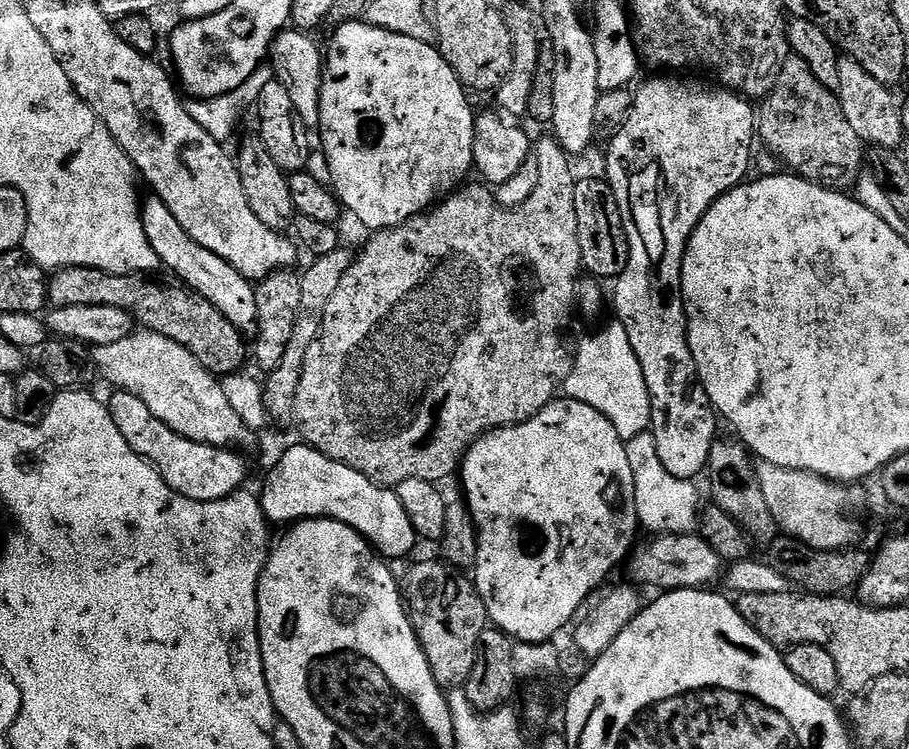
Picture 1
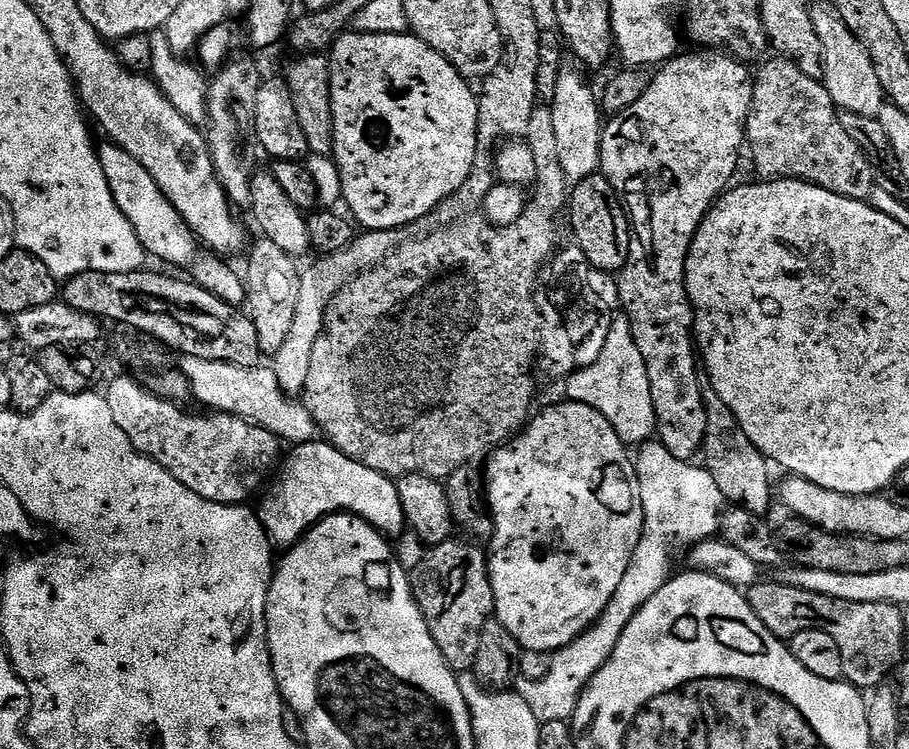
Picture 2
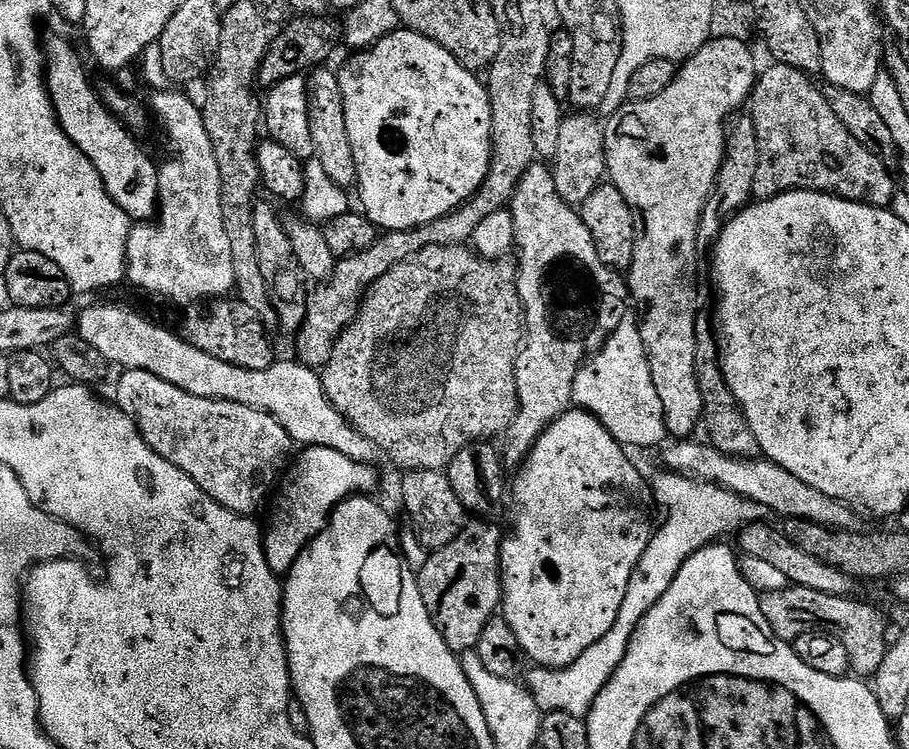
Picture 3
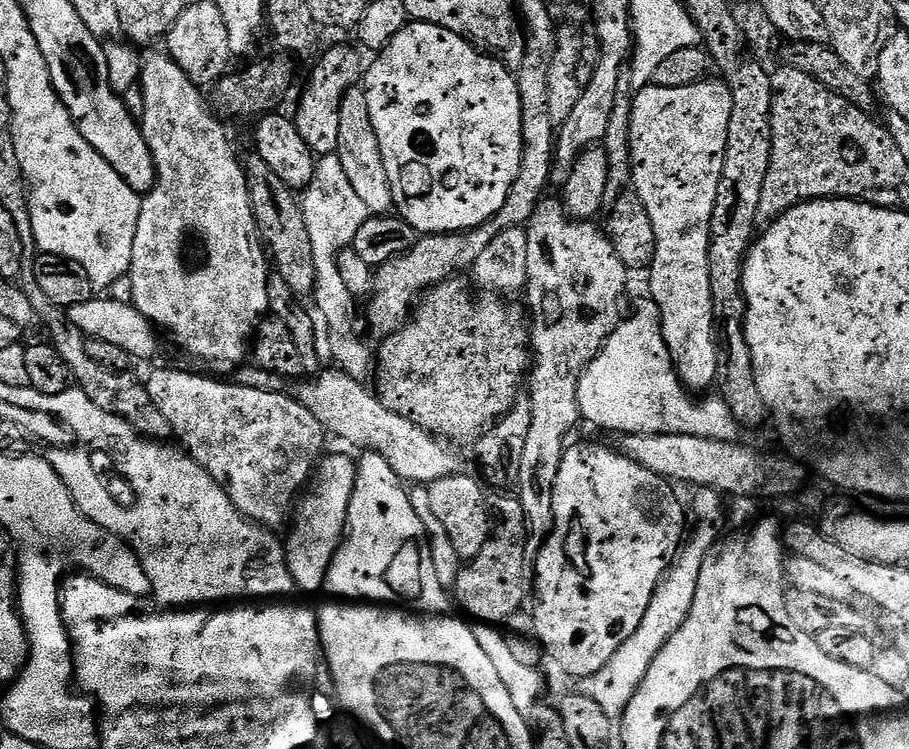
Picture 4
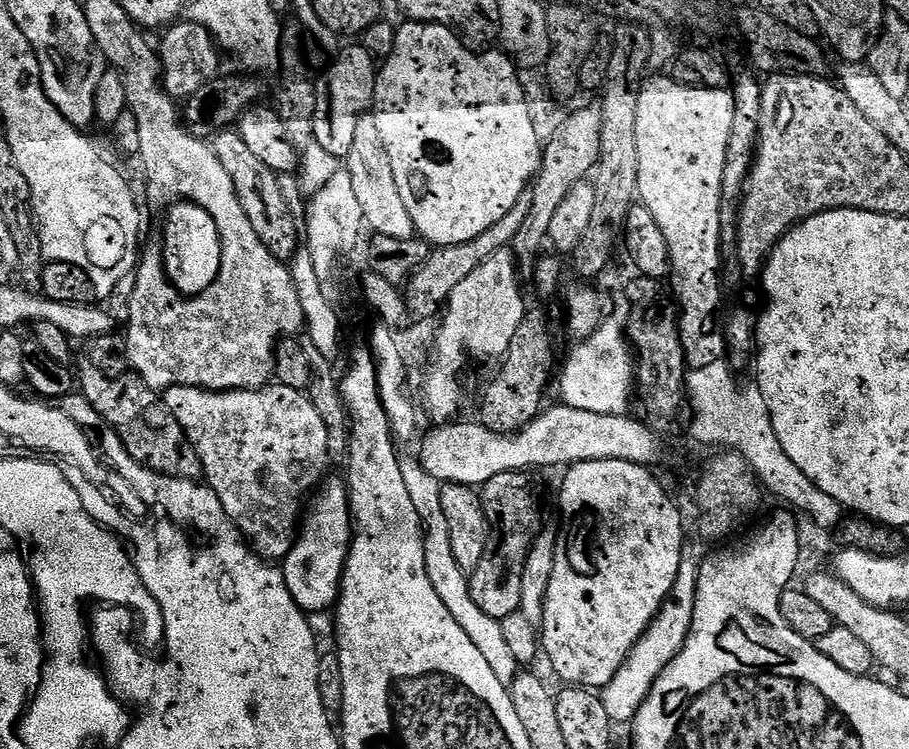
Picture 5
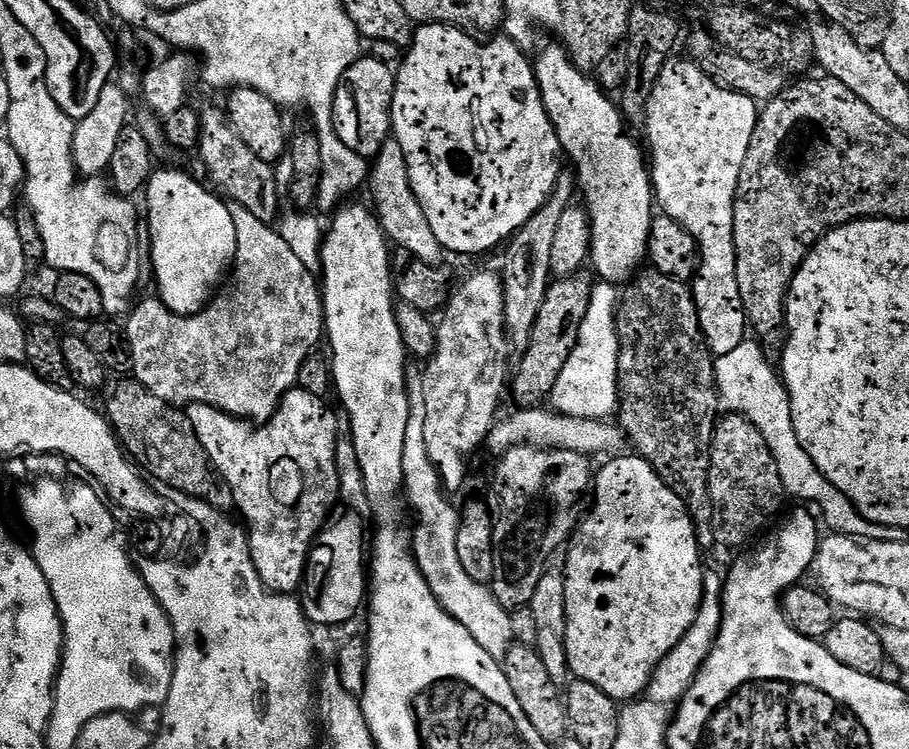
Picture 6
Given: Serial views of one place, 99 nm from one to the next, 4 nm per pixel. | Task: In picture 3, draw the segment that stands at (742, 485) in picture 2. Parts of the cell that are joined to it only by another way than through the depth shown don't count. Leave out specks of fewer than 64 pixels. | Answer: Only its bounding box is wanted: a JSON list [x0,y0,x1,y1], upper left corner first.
[696,315,761,460]

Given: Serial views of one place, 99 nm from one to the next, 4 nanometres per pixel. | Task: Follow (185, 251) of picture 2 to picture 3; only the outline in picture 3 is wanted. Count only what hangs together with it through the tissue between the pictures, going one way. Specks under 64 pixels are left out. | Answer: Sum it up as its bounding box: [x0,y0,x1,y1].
[46,40,160,222]

